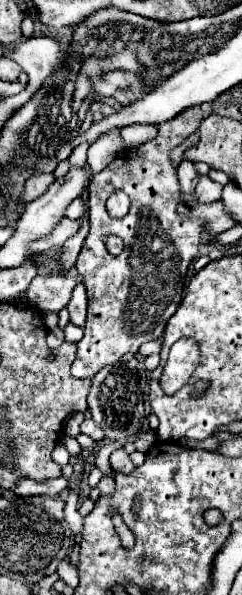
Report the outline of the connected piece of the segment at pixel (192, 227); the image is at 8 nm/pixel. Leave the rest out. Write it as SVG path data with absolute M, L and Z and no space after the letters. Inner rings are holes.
M192 106L174 116L174 120L162 122L158 126L158 136L138 148L122 150L98 176L92 178L88 192L88 214L90 214L90 234L84 240L82 252L76 262L78 274L84 278L84 286L88 292L88 318L84 324L84 338L78 342L78 354L72 364L74 378L92 378L104 366L118 362L124 354L134 354L144 342L156 340L162 336L170 316L176 312L182 300L184 278L190 262L200 250L200 238L204 232L204 224L198 218L186 218L178 212L178 204L182 204L182 190L178 182L178 172L170 160L172 150L184 142L186 136L198 130L202 120L202 108ZM124 190L130 196L130 212L124 218L112 218L106 212L106 200L110 192ZM118 236L124 240L124 250L120 256L112 256L106 250L104 238Z

